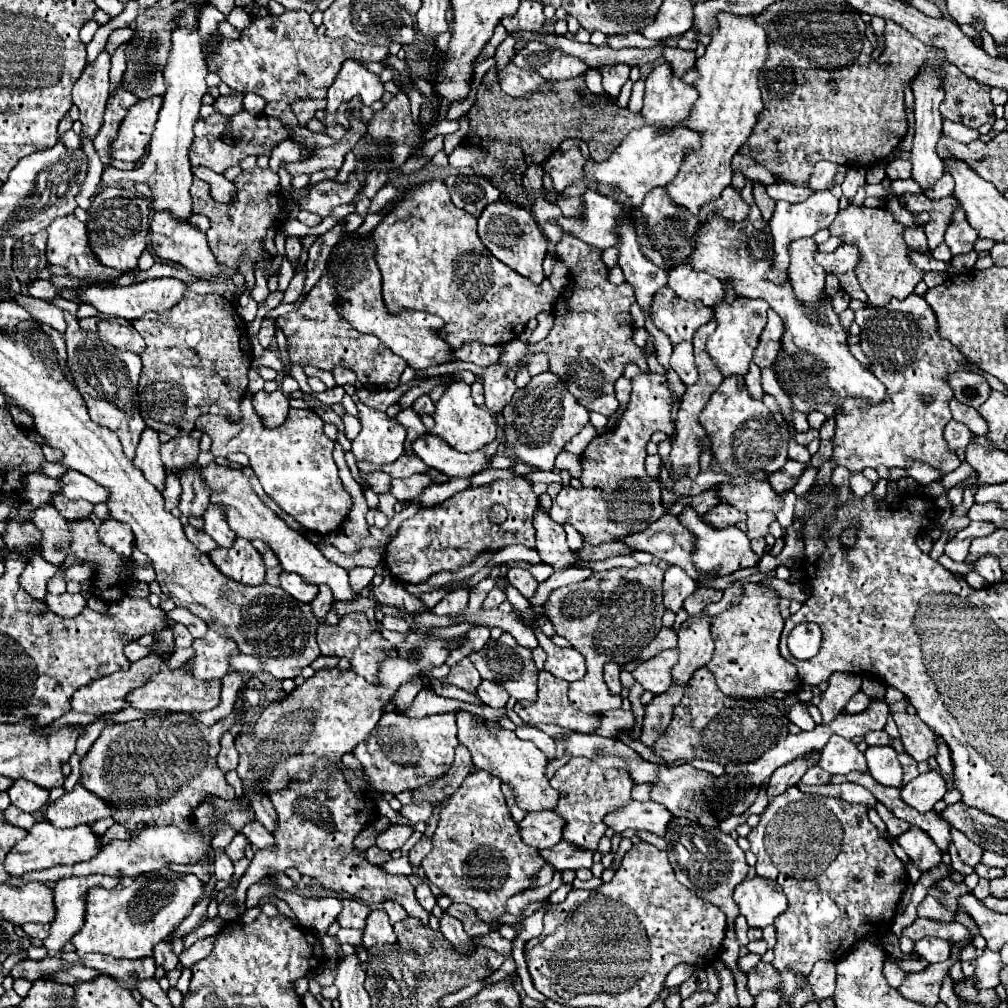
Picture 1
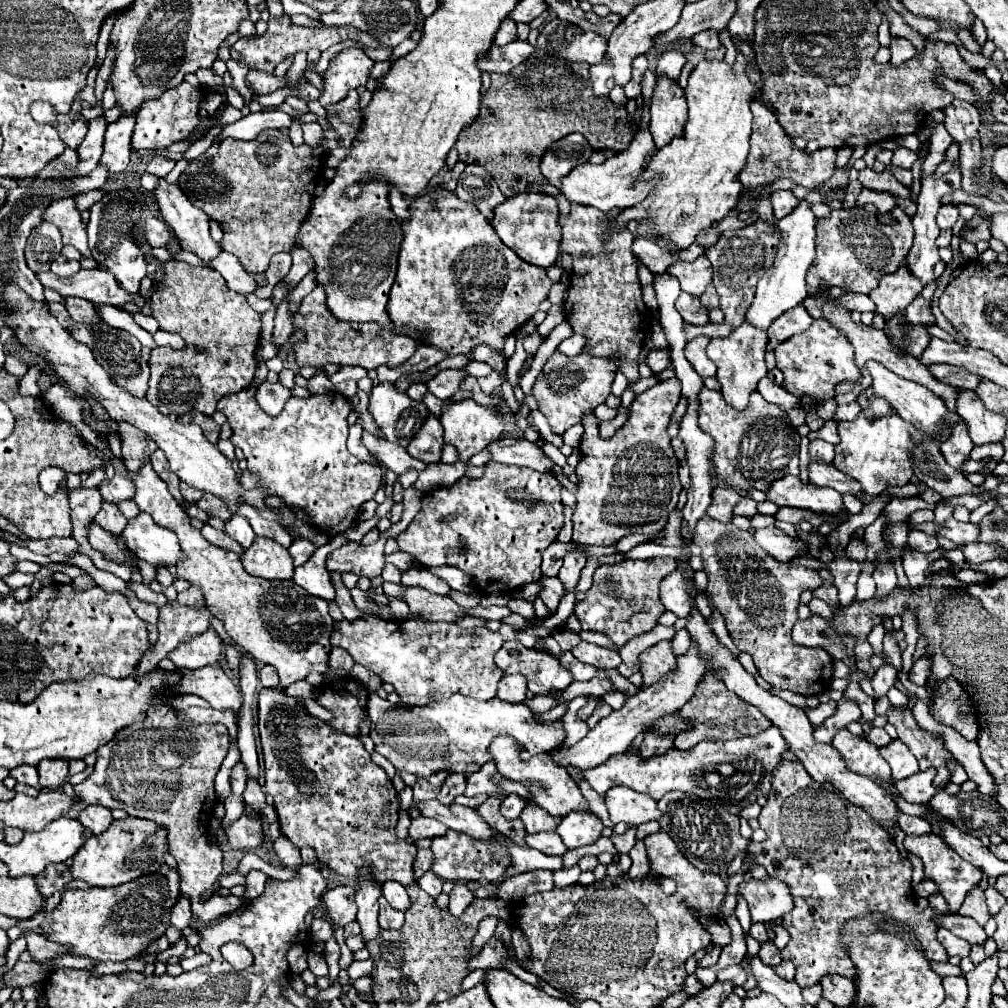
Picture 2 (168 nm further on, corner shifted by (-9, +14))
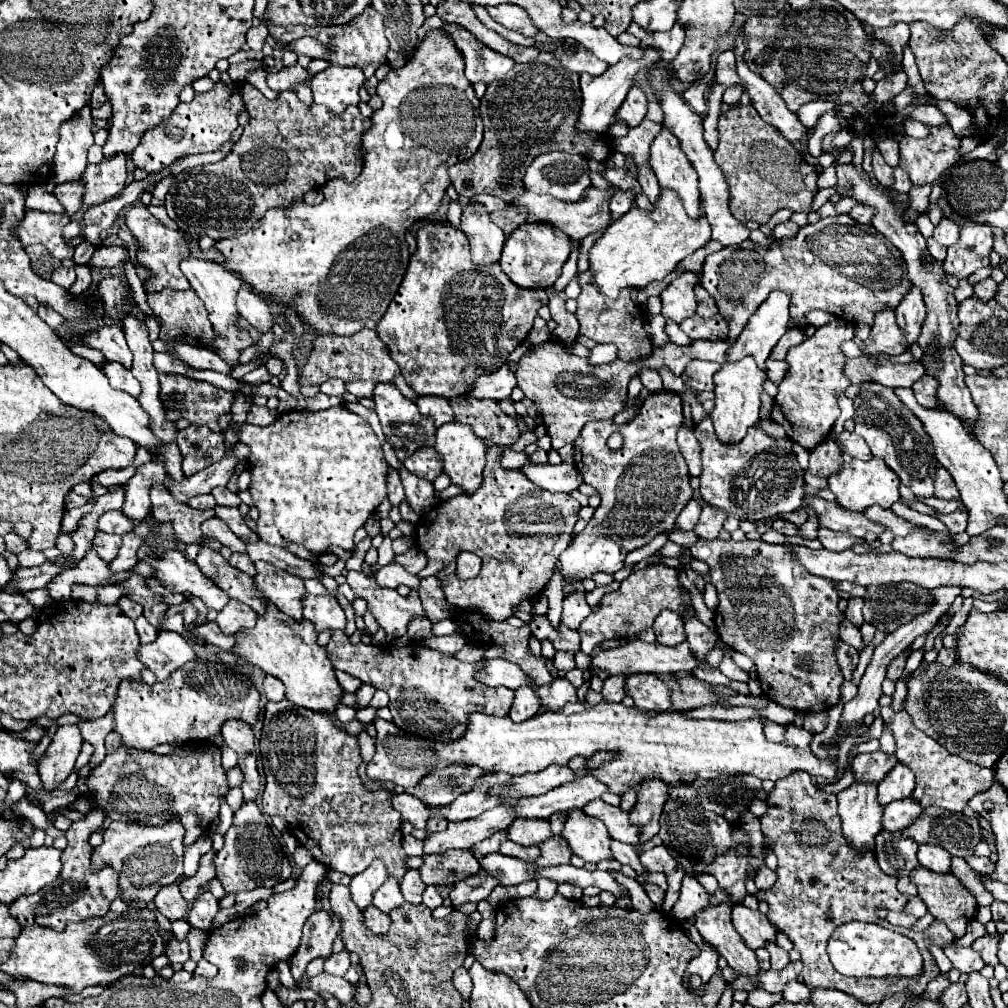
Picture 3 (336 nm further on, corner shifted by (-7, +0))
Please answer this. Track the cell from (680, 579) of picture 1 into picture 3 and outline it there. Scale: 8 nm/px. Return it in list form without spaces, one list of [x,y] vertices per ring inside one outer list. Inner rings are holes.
[[[663,610],[657,618],[655,618],[655,626],[653,626],[655,634],[657,634],[657,642],[665,644],[665,646],[677,646],[681,642],[685,642],[685,632],[683,632],[683,620],[677,612],[673,610]]]

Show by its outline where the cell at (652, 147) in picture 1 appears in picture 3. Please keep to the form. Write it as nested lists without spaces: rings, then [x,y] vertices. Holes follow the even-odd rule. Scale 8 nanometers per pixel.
[[[589,186],[585,190],[585,196],[575,200],[575,202],[563,202],[563,200],[557,200],[553,196],[539,196],[535,192],[525,192],[521,196],[517,196],[517,204],[523,204],[529,212],[529,218],[527,220],[543,220],[543,222],[549,222],[549,224],[555,224],[557,228],[561,228],[567,236],[575,238],[575,240],[581,240],[585,238],[587,234],[593,234],[593,232],[599,232],[599,230],[605,230],[611,222],[611,210],[609,210],[609,202],[615,194],[615,188],[597,188],[597,186]]]

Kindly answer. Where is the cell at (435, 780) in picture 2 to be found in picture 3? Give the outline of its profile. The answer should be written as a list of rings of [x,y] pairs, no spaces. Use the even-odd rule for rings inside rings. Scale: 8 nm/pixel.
[[[453,764],[449,768],[427,774],[417,788],[409,788],[407,792],[413,792],[413,796],[419,796],[419,800],[429,806],[445,806],[451,804],[459,794],[467,792],[473,780],[481,774],[483,772],[479,772],[479,768],[465,768],[463,764]]]

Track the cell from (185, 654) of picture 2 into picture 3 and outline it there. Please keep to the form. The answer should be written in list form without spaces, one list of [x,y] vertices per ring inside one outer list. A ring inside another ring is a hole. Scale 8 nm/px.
[[[159,632],[153,644],[139,648],[139,660],[157,676],[159,682],[167,680],[171,672],[195,658],[193,644],[177,632]]]

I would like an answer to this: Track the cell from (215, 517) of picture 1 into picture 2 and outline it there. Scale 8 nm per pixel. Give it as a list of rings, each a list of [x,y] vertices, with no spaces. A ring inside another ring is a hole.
[[[233,514],[233,518],[225,524],[225,532],[233,540],[237,540],[245,550],[253,544],[253,538],[255,538],[255,532],[251,530],[249,522],[243,516],[239,516],[239,514]]]

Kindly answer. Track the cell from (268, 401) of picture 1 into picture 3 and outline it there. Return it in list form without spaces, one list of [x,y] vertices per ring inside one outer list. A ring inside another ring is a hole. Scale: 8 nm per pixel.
[[[253,404],[251,410],[247,412],[247,422],[259,424],[259,426],[269,426],[277,420],[277,410],[269,410],[267,406],[257,406]]]

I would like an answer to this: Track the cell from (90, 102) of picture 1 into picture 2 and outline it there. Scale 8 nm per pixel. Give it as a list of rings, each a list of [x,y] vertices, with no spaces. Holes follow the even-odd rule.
[[[105,118],[91,120],[89,132],[85,136],[85,142],[81,142],[81,146],[77,148],[79,164],[75,168],[75,176],[87,176],[93,168],[97,168],[101,152],[103,152],[103,134],[105,134],[105,128],[107,128]]]

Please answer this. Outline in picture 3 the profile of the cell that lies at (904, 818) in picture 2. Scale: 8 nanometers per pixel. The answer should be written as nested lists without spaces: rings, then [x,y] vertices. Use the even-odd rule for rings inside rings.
[[[919,844],[917,858],[919,858],[919,864],[929,870],[949,872],[951,854],[945,848],[937,848],[935,844]]]

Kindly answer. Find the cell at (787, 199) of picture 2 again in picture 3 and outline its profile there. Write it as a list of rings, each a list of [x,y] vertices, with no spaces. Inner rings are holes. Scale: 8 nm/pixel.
[[[787,220],[787,222],[781,222],[781,224],[777,224],[775,226],[775,230],[773,230],[773,238],[793,238],[795,234],[797,234],[797,230],[799,230],[799,226],[795,224],[795,222],[791,222],[791,220]]]

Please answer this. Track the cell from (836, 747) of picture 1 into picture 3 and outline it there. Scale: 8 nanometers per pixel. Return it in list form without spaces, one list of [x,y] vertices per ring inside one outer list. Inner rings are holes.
[[[855,780],[837,794],[843,834],[857,852],[873,848],[875,834],[881,830],[883,804],[877,802],[877,784]]]

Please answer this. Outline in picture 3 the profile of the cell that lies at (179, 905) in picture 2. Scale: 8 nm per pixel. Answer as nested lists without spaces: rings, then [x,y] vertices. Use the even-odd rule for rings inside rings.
[[[179,880],[173,882],[171,886],[163,886],[159,890],[159,894],[155,896],[155,906],[157,910],[167,918],[167,920],[183,920],[185,914],[189,912],[187,902],[183,900],[183,896],[179,894]]]

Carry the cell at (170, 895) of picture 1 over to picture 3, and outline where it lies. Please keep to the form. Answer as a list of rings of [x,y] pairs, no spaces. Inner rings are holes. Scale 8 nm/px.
[[[129,906],[123,914],[107,912],[101,918],[67,922],[63,932],[27,926],[15,938],[15,948],[1,970],[43,984],[69,986],[73,992],[81,992],[95,984],[107,986],[121,976],[133,974],[137,968],[145,968],[153,958],[163,954],[165,940],[159,936],[155,922],[155,912],[151,908]]]

